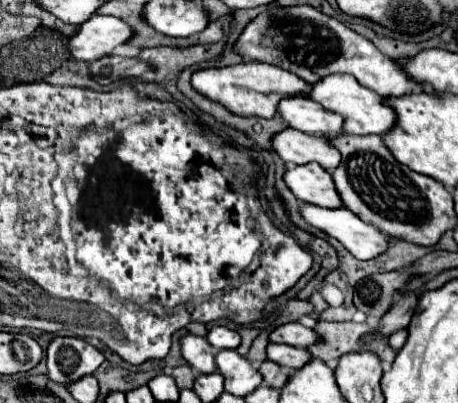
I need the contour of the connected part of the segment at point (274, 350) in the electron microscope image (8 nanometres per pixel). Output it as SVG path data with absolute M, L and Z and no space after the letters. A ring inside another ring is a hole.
M269 344L267 346L267 358L287 370L297 370L297 366L303 366L305 358L309 356L311 354L305 348L295 348L287 344Z

